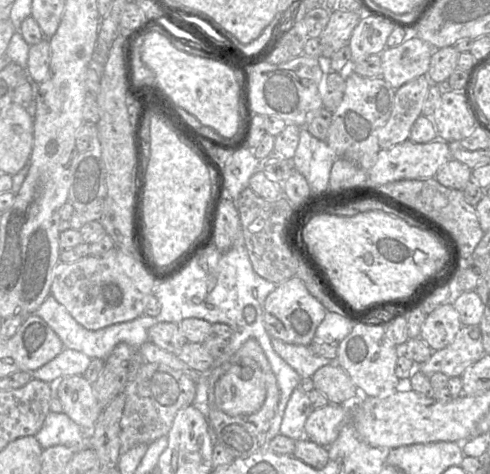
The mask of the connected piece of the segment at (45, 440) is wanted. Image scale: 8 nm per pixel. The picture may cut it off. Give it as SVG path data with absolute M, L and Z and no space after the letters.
M50 411L35 438L46 449L55 445L71 446L80 442L84 435L84 430L67 414Z

